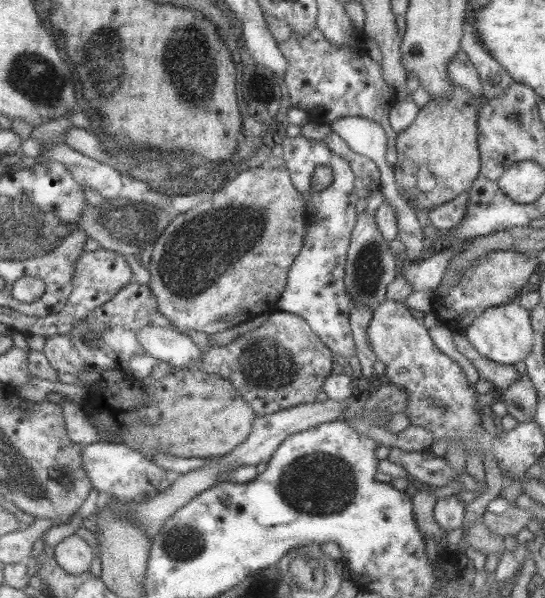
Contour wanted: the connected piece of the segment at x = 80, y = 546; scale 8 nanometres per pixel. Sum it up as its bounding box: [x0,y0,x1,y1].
[53,533,94,575]

